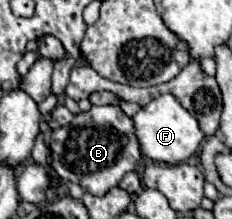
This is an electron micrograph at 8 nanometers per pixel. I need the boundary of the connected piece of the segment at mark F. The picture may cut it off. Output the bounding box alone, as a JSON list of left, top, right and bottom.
[133,94,205,164]

